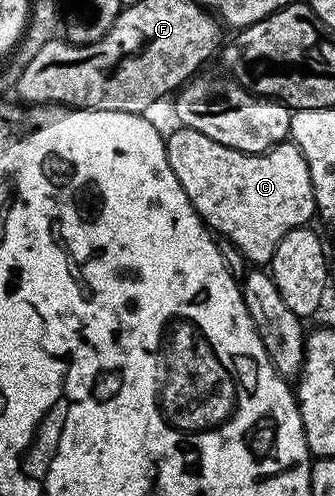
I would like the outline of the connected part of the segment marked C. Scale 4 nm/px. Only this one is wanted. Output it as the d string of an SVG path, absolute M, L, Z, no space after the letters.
M176 126L172 133L167 133L166 154L170 170L174 170L182 190L186 190L201 220L217 237L230 238L249 265L271 265L274 250L278 250L278 242L282 242L290 230L305 227L311 221L308 219L317 215L310 166L306 166L302 150L294 143L276 144L267 154L239 152L214 142L214 138L206 138L206 134L198 134L198 130Z

